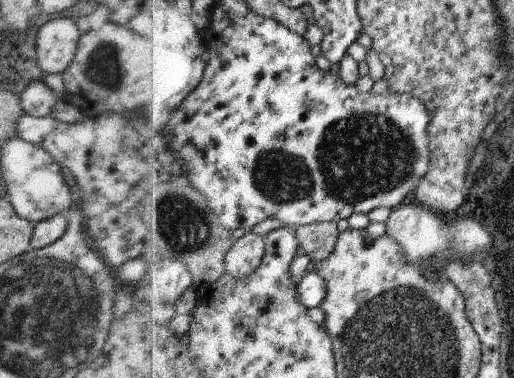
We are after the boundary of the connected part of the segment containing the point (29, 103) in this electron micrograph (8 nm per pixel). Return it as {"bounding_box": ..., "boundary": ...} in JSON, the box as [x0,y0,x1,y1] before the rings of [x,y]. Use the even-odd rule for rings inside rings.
{"bounding_box":[21,81,58,117],"boundary":[[[32,81],[21,93],[21,107],[33,117],[50,116],[58,94],[45,81]]]}

